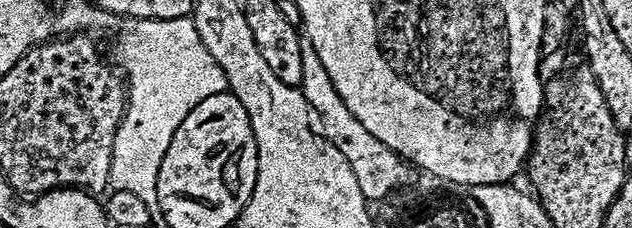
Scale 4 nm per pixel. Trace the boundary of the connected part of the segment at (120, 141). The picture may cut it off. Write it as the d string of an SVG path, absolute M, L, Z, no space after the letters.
M123 18L121 22L114 51L127 86L126 112L122 114L112 145L109 186L115 191L136 193L140 201L154 205L158 202L156 181L160 161L164 161L164 153L168 153L180 121L184 121L204 97L227 90L228 84L224 69L216 65L216 57L212 57L204 41L200 41L193 18Z

